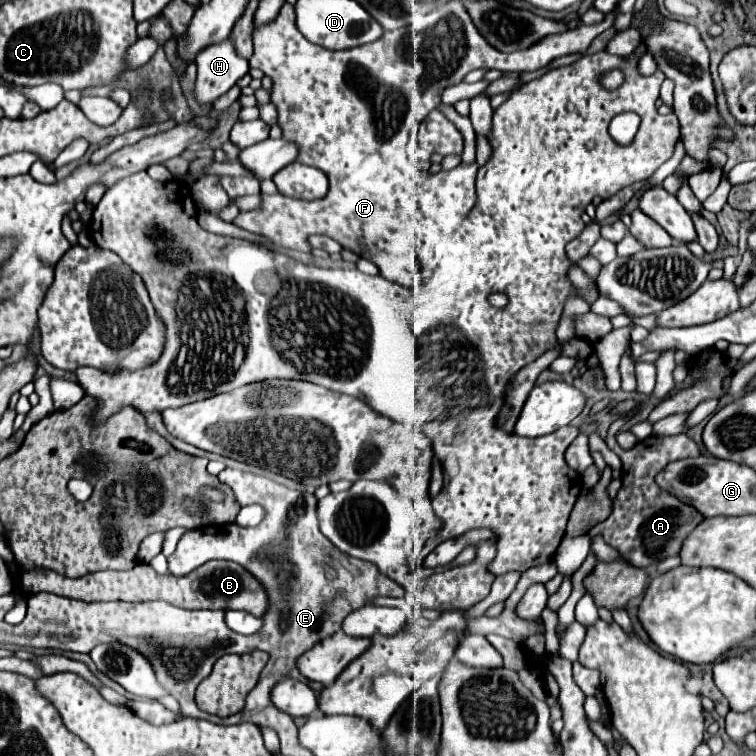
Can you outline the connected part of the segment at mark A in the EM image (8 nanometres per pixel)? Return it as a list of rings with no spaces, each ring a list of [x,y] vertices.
[[[612,431],[608,433],[606,441],[610,449],[622,459],[622,471],[624,471],[622,489],[614,499],[614,511],[610,513],[610,517],[598,527],[594,527],[590,535],[602,533],[604,541],[614,549],[618,549],[620,555],[624,555],[624,559],[628,559],[630,563],[636,563],[636,567],[656,569],[656,565],[662,559],[680,553],[684,539],[702,523],[704,515],[700,515],[696,507],[680,499],[674,499],[674,495],[658,487],[654,477],[672,461],[700,455],[700,449],[692,439],[686,437],[686,433],[670,435],[670,437],[650,435],[644,441],[638,441],[628,451],[624,451],[616,443]]]

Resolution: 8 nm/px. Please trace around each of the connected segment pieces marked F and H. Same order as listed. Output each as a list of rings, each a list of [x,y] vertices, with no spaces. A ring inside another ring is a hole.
[[[448,1],[432,13],[424,15],[416,23],[416,33],[410,27],[402,27],[396,31],[384,31],[384,35],[376,43],[368,43],[364,47],[354,47],[348,51],[328,51],[326,47],[308,43],[308,39],[300,35],[294,21],[294,7],[290,3],[284,3],[274,23],[254,31],[254,55],[250,57],[250,67],[262,69],[264,75],[272,77],[274,81],[270,99],[278,109],[278,125],[282,127],[284,139],[294,141],[300,147],[300,155],[296,161],[322,169],[328,175],[330,189],[326,197],[310,201],[281,193],[262,195],[260,209],[240,213],[234,223],[246,231],[268,237],[280,247],[296,251],[310,251],[310,245],[306,241],[308,235],[328,235],[336,239],[342,247],[372,261],[380,269],[380,275],[384,279],[408,289],[412,289],[416,283],[424,285],[434,273],[434,241],[438,241],[442,235],[452,235],[476,203],[474,179],[478,165],[458,165],[452,171],[440,171],[436,175],[430,175],[427,171],[431,167],[430,158],[434,153],[420,147],[415,125],[420,125],[422,119],[432,109],[436,109],[442,91],[450,85],[460,83],[466,73],[474,69],[498,69],[516,73],[542,69],[558,57],[584,53],[594,37],[614,27],[616,17],[618,11],[612,11],[604,17],[604,21],[596,25],[578,25],[574,31],[550,35],[548,39],[542,39],[530,49],[502,53],[488,45],[486,39],[476,31],[470,15],[460,1]],[[402,159],[408,159],[414,169],[417,169],[411,181],[402,181]]]
[[[228,37],[202,49],[196,55],[196,67],[196,97],[200,103],[212,105],[214,99],[224,95],[240,77],[248,73],[248,59],[236,53],[232,37]]]

